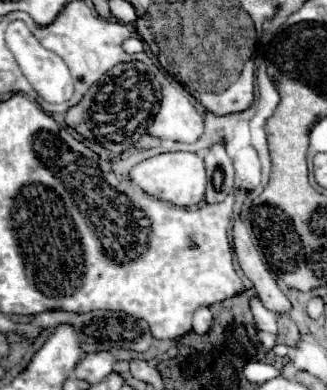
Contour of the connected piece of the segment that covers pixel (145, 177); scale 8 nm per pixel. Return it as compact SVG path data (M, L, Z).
M171 152L171 154L157 154L139 162L131 172L129 180L137 184L149 196L165 200L175 206L197 206L203 202L203 190L207 184L203 160L191 152Z

